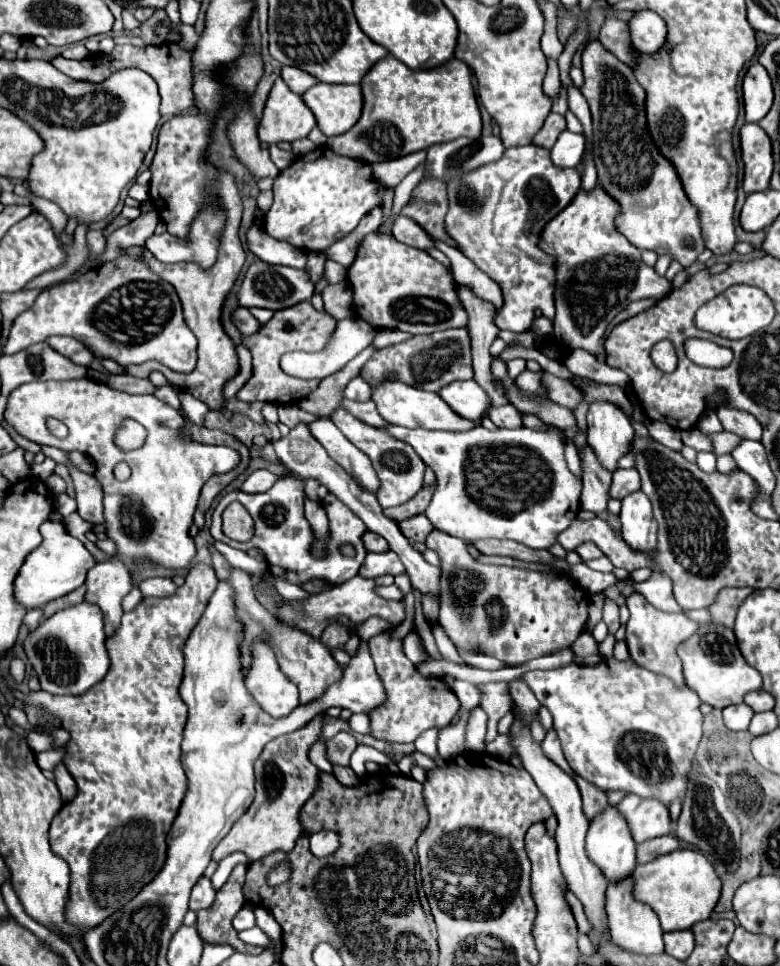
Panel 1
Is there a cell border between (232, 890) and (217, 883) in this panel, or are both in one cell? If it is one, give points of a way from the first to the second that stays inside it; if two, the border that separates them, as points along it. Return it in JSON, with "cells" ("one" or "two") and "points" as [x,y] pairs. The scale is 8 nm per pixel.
{"cells":"two","points":[[217,891],[228,881],[236,864],[246,863],[249,865]]}

